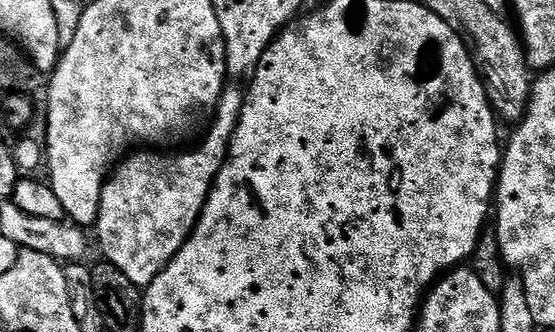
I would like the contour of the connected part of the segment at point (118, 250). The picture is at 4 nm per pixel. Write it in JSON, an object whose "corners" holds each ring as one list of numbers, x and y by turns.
{"corners":[[226,87,207,131,200,137,201,145,198,148,193,148,190,152,181,152,178,156,160,156,157,153,160,151,157,150,138,151,141,152,138,156,133,156,130,160,122,159,106,179,101,191,99,214,95,225,95,231,97,231,95,244,96,247,97,244,101,247,101,252,105,255,102,257,122,271,137,289,144,290,169,265,171,258,179,254,179,250,193,233,193,227,197,225,197,220,201,217,209,191,213,189,215,178,229,154,229,143,241,117,241,108,244,104,245,97,242,89]]}

